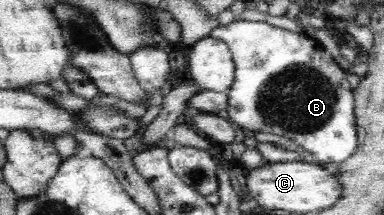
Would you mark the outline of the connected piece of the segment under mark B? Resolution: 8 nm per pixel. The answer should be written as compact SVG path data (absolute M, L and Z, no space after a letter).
M234 20L234 27L232 23L225 26L218 26L210 32L210 36L218 38L220 41L229 45L231 56L234 60L235 73L234 73L234 83L232 83L229 89L229 101L227 105L227 112L229 115L229 120L232 123L242 129L248 131L264 131L274 133L274 135L282 135L286 139L291 139L294 143L297 143L305 149L311 152L316 160L323 163L342 163L346 161L347 157L350 157L354 153L355 149L358 147L358 130L355 124L354 115L354 90L350 86L348 79L346 78L346 70L344 70L340 65L332 58L332 55L328 53L320 44L318 39L311 38L307 33L295 33L294 31L289 31L288 29L275 27L270 25L270 23L264 21L247 21L247 20Z

